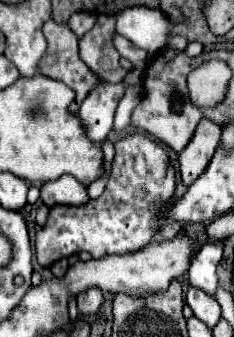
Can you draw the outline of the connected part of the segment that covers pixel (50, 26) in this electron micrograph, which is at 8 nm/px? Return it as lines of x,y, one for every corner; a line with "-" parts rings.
53,20
45,22
43,26
43,34
47,38
47,52
45,56
41,58
41,64
39,64
39,72
51,80
59,80
63,84
67,84
77,96
75,96
75,102
69,106
69,112
71,114
77,114
81,102
85,100
85,96
99,84
99,78
85,66
85,62
79,58
79,46
77,46
77,36
69,30
69,26
61,26

